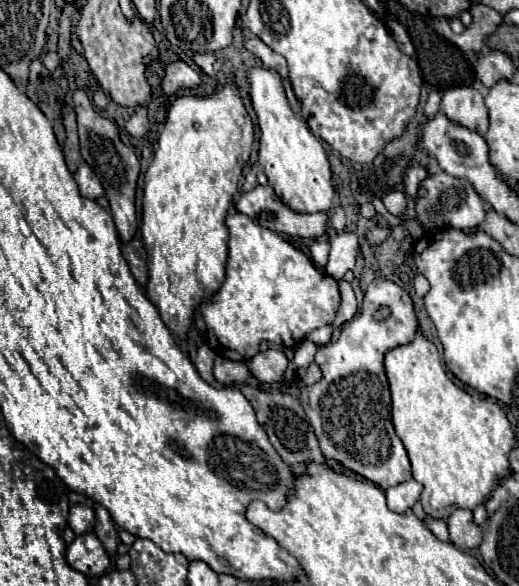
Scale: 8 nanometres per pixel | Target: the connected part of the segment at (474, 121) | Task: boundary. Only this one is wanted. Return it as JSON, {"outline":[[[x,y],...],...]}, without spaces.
{"outline":[[[455,86],[445,90],[441,100],[441,112],[449,120],[479,134],[483,134],[489,126],[487,106],[483,102],[481,92],[473,86]]]}

